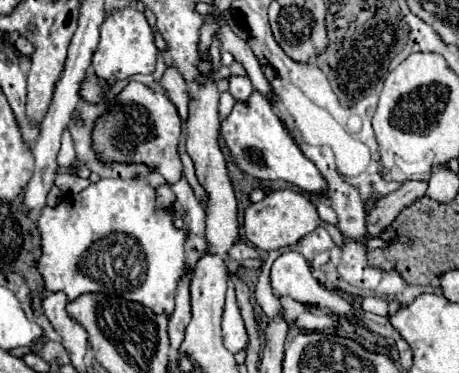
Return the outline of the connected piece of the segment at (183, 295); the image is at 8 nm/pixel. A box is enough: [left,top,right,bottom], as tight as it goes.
[168,273,192,349]

